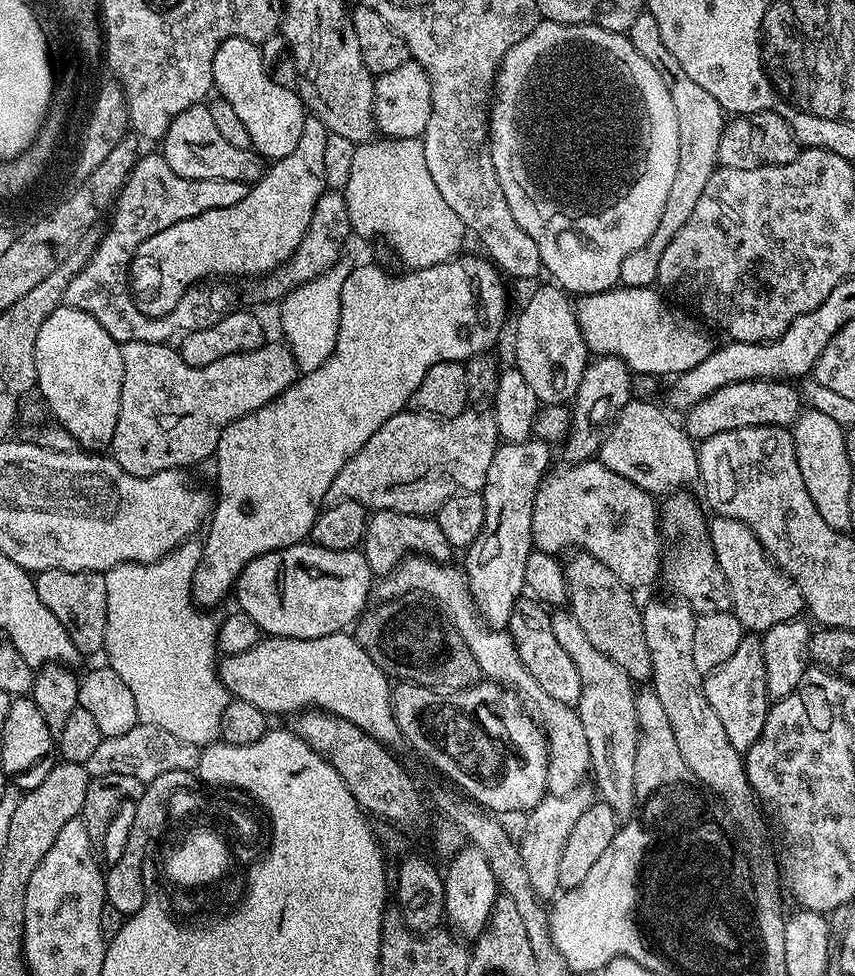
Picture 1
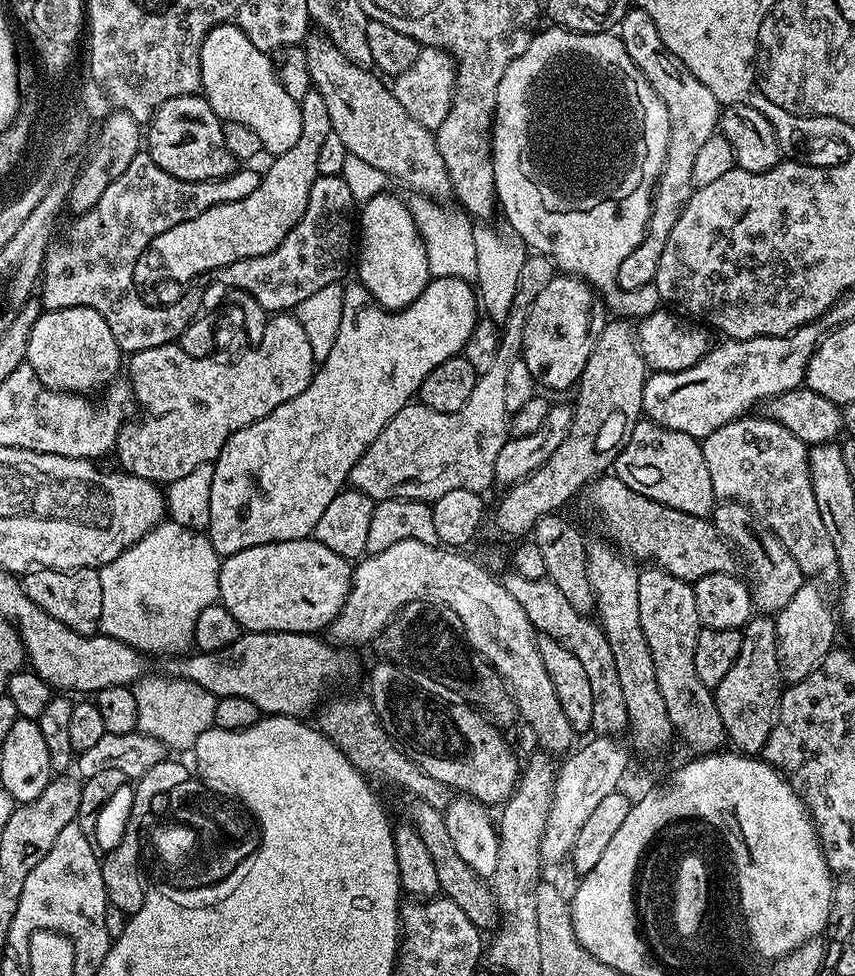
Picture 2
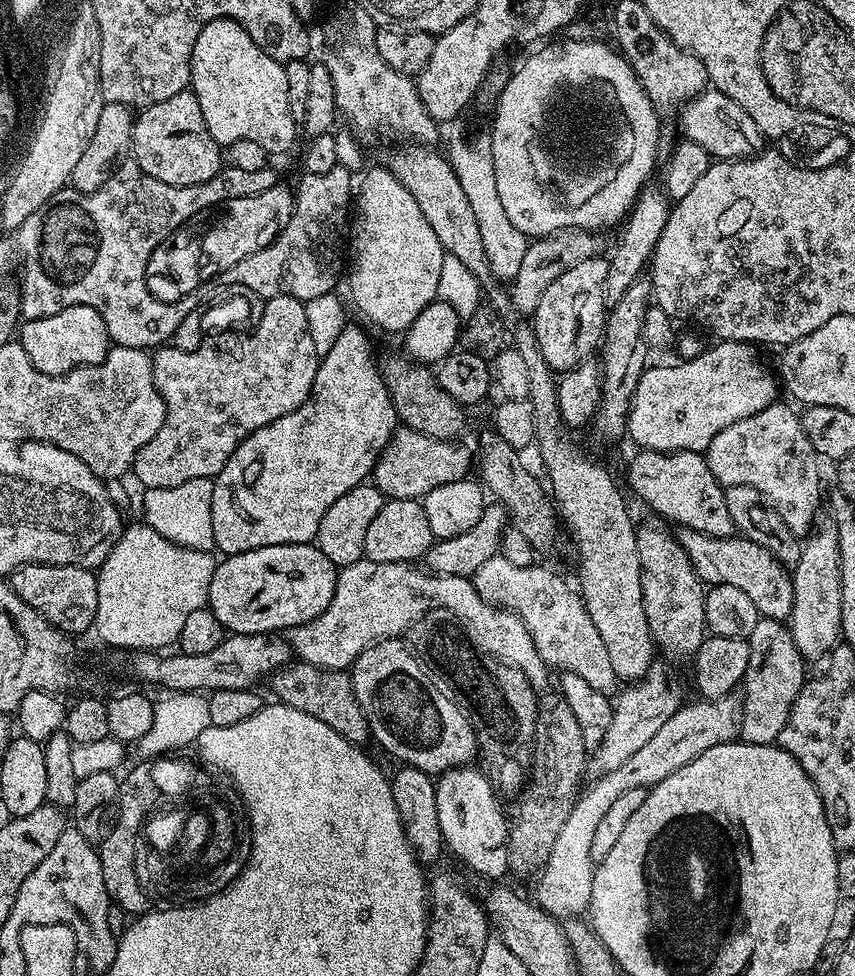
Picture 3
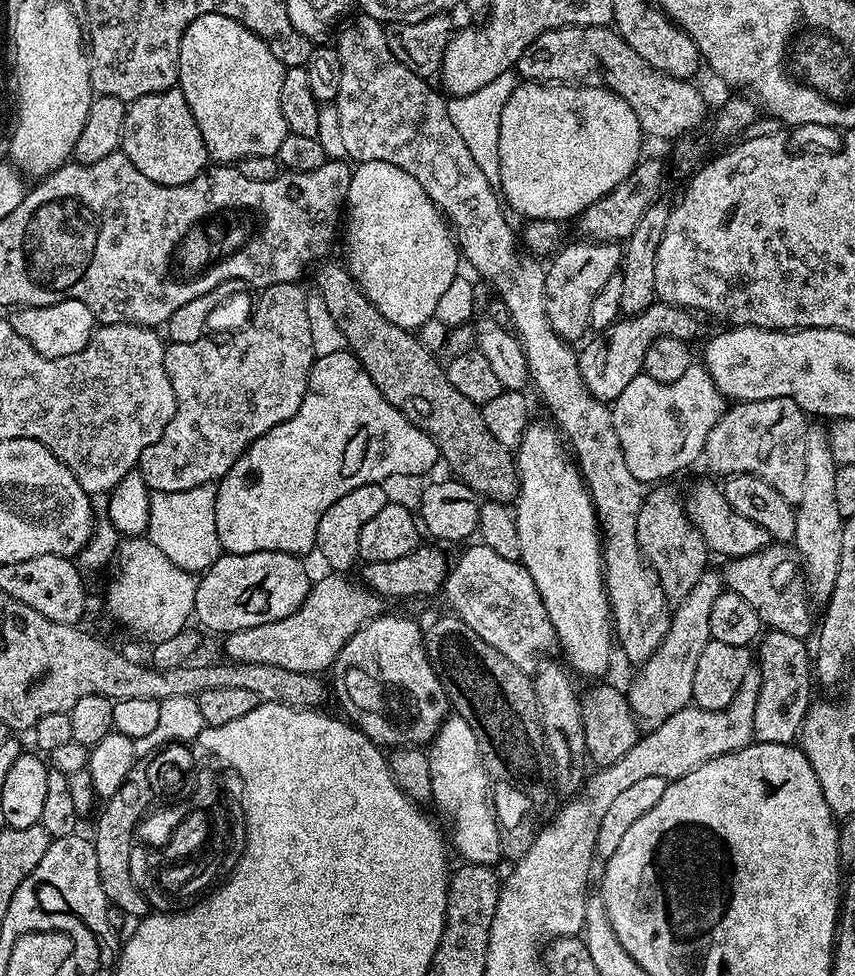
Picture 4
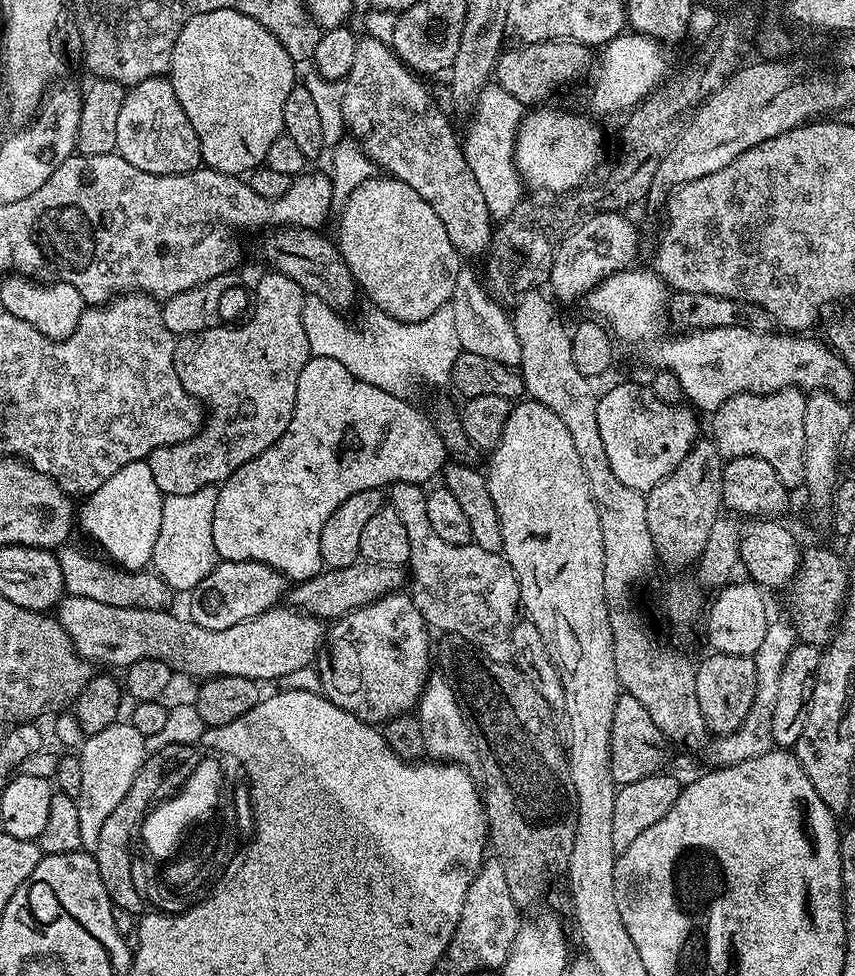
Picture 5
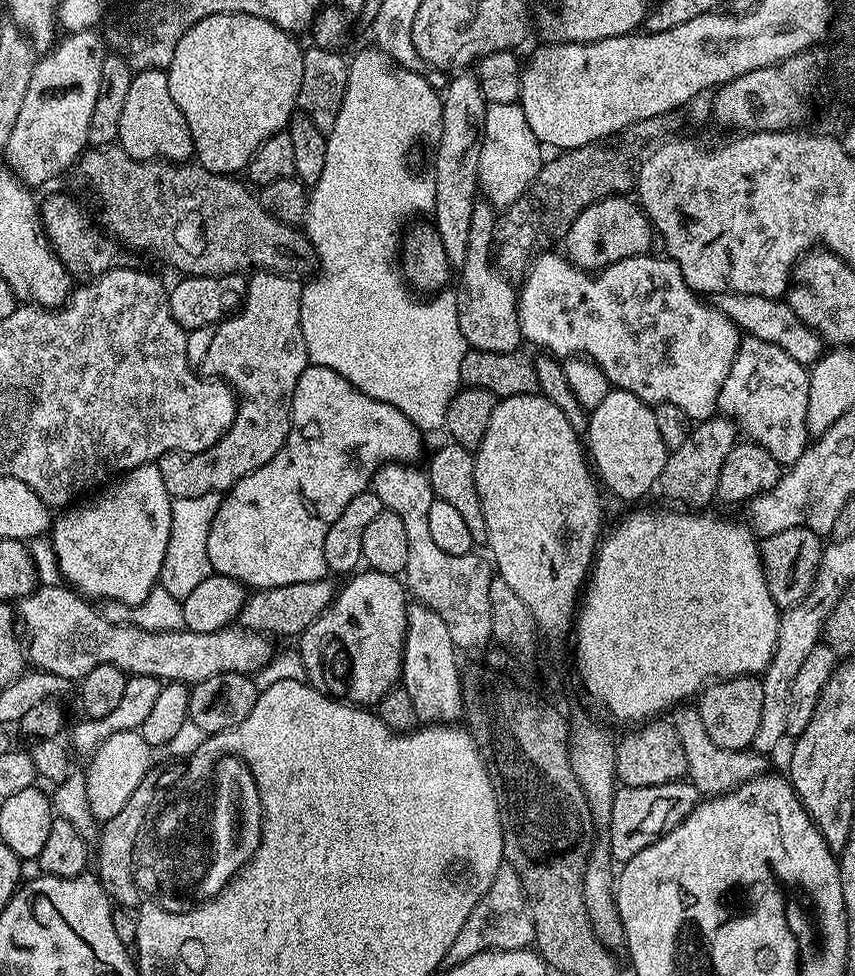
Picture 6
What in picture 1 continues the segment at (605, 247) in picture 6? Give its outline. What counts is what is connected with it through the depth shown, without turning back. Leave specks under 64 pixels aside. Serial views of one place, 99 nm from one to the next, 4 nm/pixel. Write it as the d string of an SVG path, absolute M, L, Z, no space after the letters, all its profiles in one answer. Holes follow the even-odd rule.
M559 286L551 287L538 289L516 320L514 366L534 389L541 405L568 404L590 363L590 353L578 326L578 312L569 293Z

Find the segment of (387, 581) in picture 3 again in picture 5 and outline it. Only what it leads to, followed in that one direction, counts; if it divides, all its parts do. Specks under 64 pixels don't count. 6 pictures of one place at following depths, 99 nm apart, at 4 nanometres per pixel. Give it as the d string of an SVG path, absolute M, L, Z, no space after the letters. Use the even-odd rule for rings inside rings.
M69 594L65 595L58 605L60 625L72 640L77 654L97 665L109 664L110 667L120 670L126 670L142 658L154 658L166 662L177 673L185 672L188 676L200 676L199 678L237 676L257 682L280 680L283 676L292 676L295 672L302 671L311 660L313 663L326 640L325 621L291 606L271 608L252 620L238 622L238 626L230 626L230 630L206 630L190 618L184 617L183 620L173 612L108 606L103 602L94 602L91 598L74 597Z

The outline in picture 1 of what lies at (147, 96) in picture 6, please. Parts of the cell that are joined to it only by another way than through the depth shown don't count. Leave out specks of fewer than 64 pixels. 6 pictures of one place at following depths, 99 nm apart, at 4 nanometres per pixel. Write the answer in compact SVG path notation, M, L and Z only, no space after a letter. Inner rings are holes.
M204 104L182 110L182 114L170 122L170 130L166 130L162 141L162 154L166 162L170 162L170 170L182 178L227 178L229 182L251 186L261 180L266 171L266 161L259 152L233 146L222 138L221 132L214 130L214 118L210 118L210 110Z

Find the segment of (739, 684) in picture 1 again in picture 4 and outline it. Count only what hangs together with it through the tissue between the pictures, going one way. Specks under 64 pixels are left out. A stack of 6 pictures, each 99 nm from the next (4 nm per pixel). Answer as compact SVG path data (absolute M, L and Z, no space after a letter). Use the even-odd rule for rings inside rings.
M771 630L759 637L759 644L758 667L762 686L754 710L754 737L762 744L792 744L800 735L800 727L813 699L814 664L810 659L810 648L804 640L794 638L794 634Z

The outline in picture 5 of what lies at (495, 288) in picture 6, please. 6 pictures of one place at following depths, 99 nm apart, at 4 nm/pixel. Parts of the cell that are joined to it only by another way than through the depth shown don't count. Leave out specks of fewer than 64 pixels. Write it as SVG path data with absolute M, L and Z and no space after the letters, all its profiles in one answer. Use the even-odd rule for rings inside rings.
M461 267L450 301L450 322L454 330L458 330L458 342L463 351L502 362L502 366L507 368L516 368L522 358L522 345L518 342L509 309L504 309L495 298L486 287L481 273L479 276L474 269Z

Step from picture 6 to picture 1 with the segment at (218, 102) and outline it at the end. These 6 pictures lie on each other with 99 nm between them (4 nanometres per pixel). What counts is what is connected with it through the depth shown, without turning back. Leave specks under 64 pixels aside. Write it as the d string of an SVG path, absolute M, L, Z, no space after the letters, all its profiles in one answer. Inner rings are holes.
M226 38L226 42L218 46L218 54L214 54L212 83L219 99L232 105L238 113L238 118L250 133L252 148L265 161L275 162L286 158L286 154L291 154L294 146L298 146L306 115L305 106L293 89L278 86L278 82L268 77L259 44L252 44L246 38Z

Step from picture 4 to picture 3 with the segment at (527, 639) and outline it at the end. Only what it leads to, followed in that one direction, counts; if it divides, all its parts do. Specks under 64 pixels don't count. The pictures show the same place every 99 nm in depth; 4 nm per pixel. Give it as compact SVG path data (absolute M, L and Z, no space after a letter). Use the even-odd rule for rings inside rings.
M497 554L490 562L482 562L470 579L485 602L511 608L520 615L549 669L578 674L589 684L590 690L611 697L618 688L614 666L610 663L606 642L602 642L594 622L590 622L590 614L579 591L573 585L571 588L558 573L540 567L536 564L513 566Z

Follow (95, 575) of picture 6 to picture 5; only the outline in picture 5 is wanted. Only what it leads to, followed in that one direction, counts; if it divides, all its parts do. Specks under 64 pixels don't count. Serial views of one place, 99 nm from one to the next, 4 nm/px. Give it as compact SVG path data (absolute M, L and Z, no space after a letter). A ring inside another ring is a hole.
M147 460L130 462L130 466L122 466L114 478L106 478L98 490L94 490L91 496L83 501L84 504L78 508L78 524L84 527L84 532L88 536L93 536L98 543L104 547L103 555L110 558L111 563L120 568L138 572L147 569L152 564L154 554L154 544L158 541L159 530L162 527L162 508L164 493L158 490L154 482L154 474L150 474L150 466Z

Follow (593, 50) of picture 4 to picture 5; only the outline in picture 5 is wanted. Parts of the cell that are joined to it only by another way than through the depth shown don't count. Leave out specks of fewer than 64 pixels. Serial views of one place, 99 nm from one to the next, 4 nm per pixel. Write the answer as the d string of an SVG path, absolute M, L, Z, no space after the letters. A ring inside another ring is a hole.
M547 40L537 44L525 43L517 52L501 51L494 73L495 83L499 84L506 92L512 94L518 102L525 106L536 106L541 103L540 96L548 96L555 88L576 80L584 71L591 69L594 64L594 52L587 44L580 44L577 40Z

